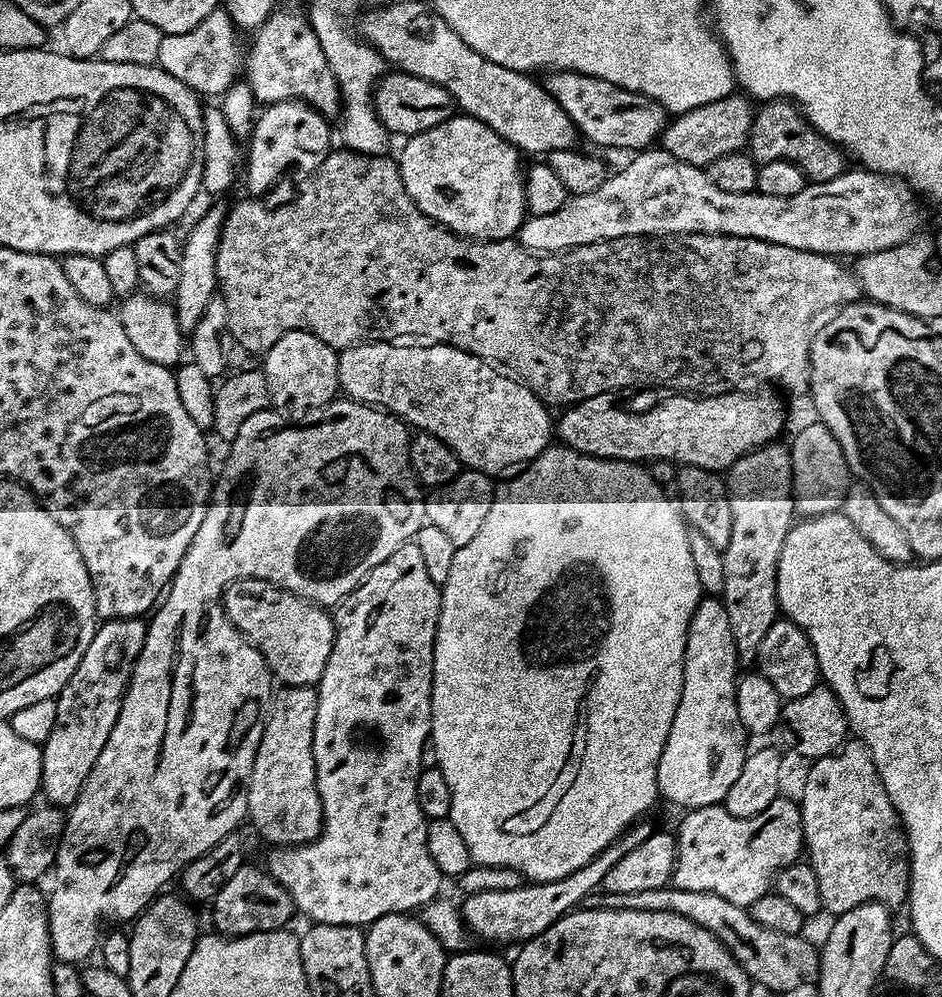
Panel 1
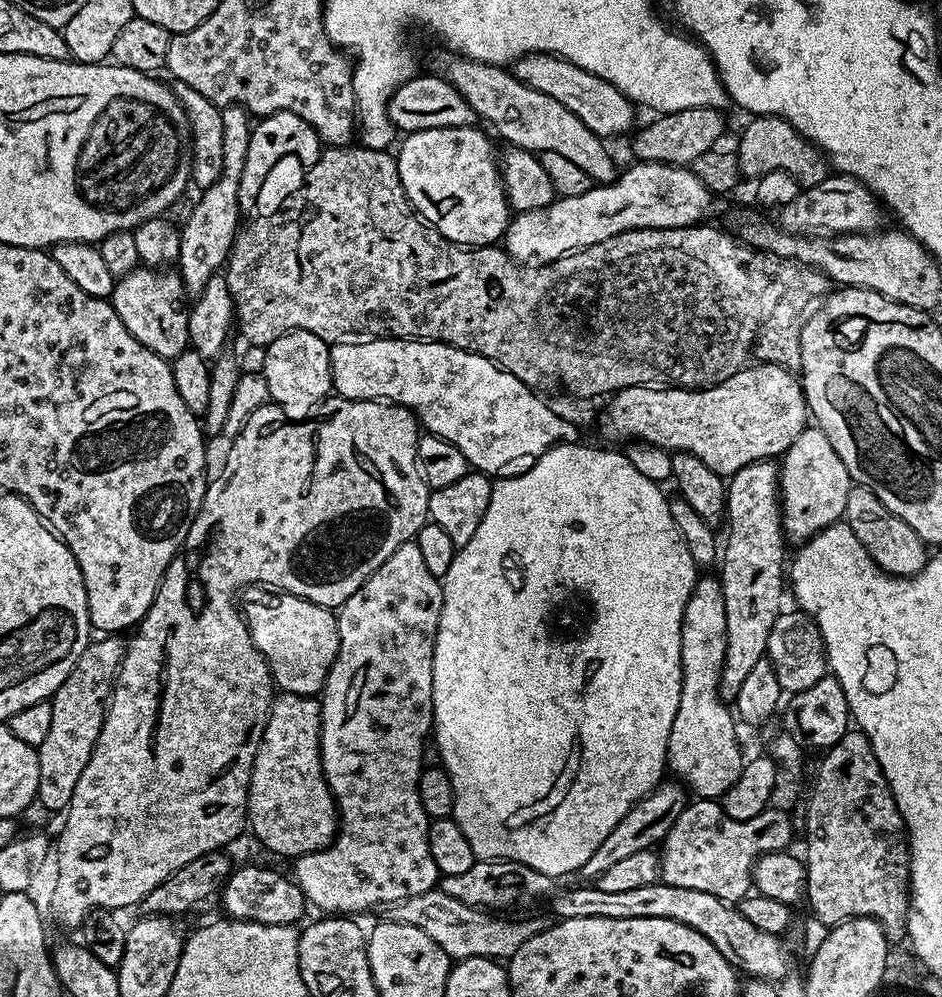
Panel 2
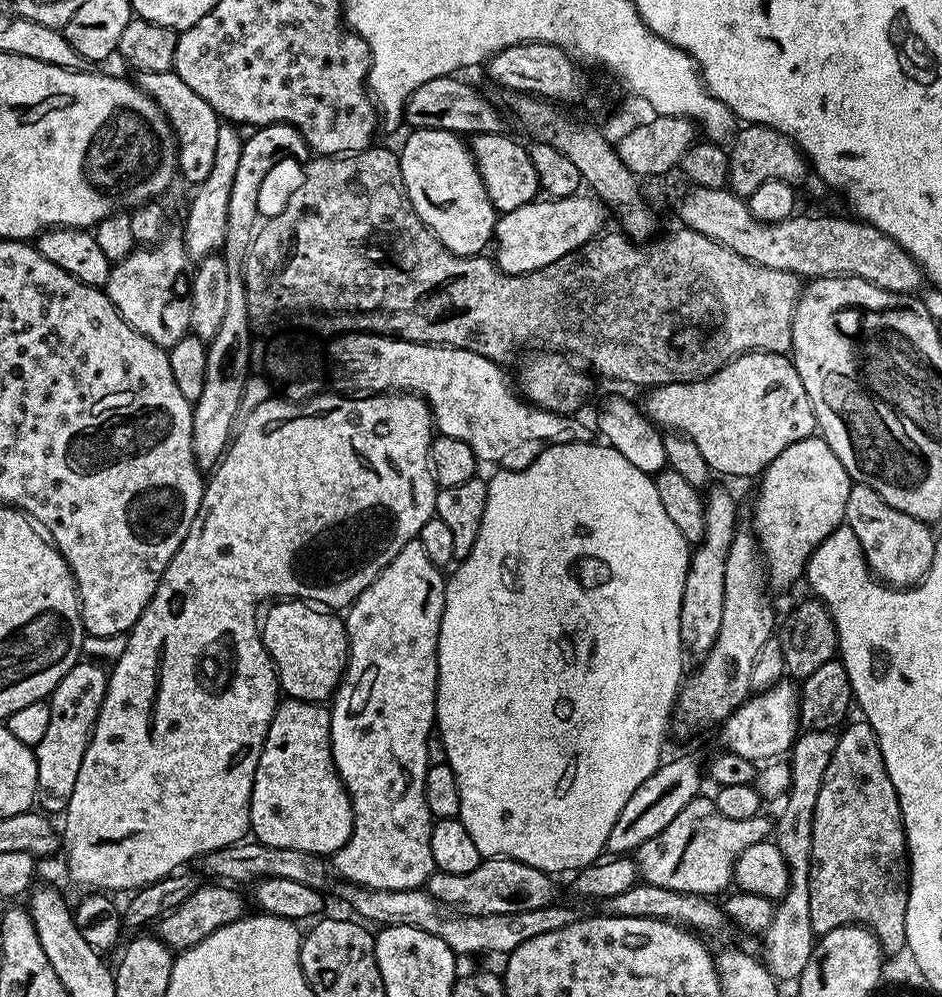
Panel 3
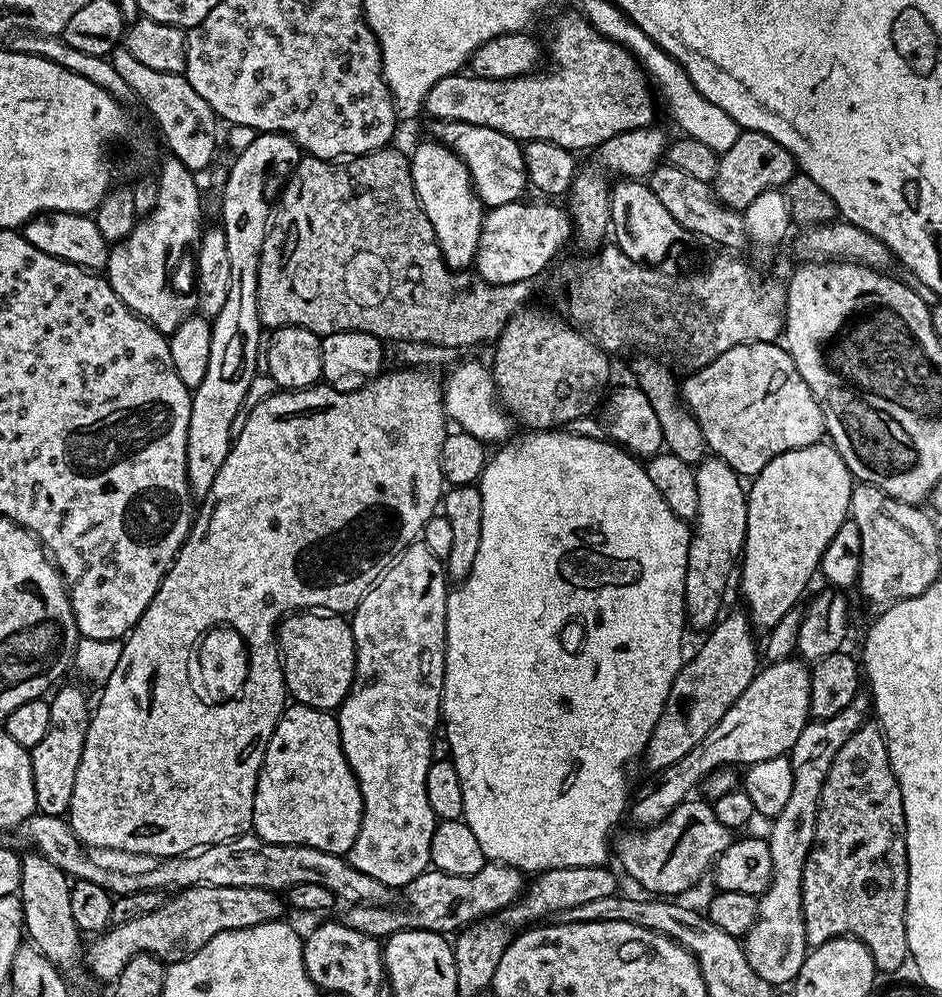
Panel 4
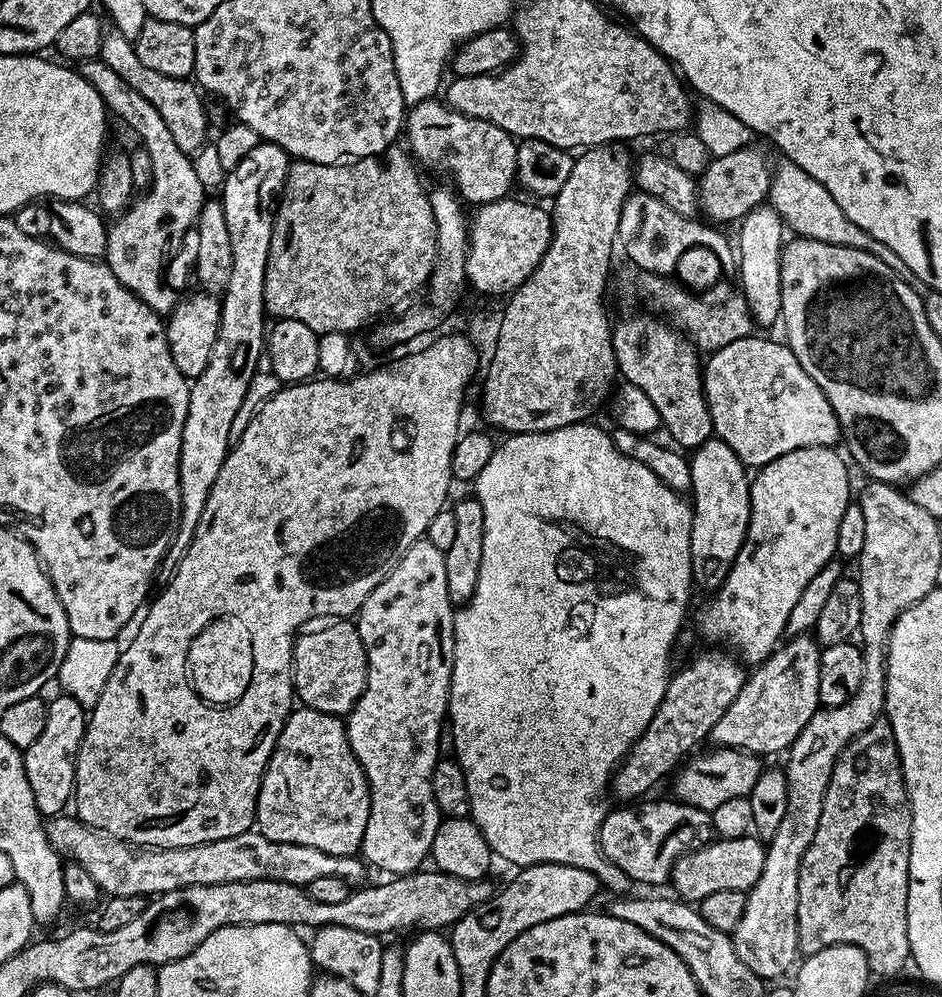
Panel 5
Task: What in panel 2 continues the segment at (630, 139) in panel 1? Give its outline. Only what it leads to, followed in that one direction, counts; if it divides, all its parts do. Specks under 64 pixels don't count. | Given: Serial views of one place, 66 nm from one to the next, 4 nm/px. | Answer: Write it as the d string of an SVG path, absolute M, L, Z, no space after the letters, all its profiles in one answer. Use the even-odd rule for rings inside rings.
M526 52L514 61L510 71L518 78L518 82L530 86L530 90L547 94L549 98L554 98L554 102L562 102L566 110L578 114L578 118L582 118L582 122L586 122L586 126L594 130L596 136L609 138L608 136L620 136L623 132L633 131L632 119L635 118L637 109L632 101L627 100L614 86L610 86L610 82L598 78L598 74L590 74L590 70L582 70L582 66L574 66L574 62L563 60L561 56L551 56L548 52Z

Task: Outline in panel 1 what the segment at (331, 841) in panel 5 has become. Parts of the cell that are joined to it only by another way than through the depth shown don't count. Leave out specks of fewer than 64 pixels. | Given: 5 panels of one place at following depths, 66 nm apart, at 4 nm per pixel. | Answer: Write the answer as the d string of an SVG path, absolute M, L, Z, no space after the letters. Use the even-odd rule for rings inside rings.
M312 686L281 687L272 697L268 719L264 722L262 738L258 742L254 766L246 785L248 816L257 834L271 846L296 848L300 844L308 844L320 837L320 829L324 826L314 766L314 718L318 710L316 693L317 689Z

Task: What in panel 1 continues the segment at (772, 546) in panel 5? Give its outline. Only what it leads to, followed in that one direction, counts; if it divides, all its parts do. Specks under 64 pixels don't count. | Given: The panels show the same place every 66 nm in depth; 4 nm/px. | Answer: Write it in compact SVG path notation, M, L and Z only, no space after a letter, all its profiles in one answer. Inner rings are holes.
M808 424L793 440L790 440L792 454L792 487L796 511L801 517L821 516L837 511L843 505L844 495L850 487L848 463L838 446L838 440L825 424Z

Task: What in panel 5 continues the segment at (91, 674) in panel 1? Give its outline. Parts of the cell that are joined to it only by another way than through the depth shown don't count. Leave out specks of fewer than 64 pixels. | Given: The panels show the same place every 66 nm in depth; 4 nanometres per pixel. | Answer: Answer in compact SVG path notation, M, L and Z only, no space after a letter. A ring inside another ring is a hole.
M57 694L53 700L47 701L46 726L42 734L34 741L34 746L23 749L24 769L26 778L30 782L30 791L34 794L34 802L38 806L41 817L51 818L59 816L69 807L70 801L74 796L76 787L76 755L80 749L80 743L84 737L84 726L86 723L86 710L72 696Z

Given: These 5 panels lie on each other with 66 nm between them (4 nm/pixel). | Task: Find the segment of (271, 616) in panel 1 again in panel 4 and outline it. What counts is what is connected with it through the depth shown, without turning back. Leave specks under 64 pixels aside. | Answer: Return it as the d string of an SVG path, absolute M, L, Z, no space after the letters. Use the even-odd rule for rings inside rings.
M301 610L280 621L278 647L287 695L295 703L311 708L339 709L356 677L356 643L351 623L340 614Z

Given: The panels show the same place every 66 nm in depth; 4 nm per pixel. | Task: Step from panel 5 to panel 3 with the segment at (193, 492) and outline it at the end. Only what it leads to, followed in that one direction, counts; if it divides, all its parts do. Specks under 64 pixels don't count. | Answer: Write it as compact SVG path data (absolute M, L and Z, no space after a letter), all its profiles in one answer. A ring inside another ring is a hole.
M265 124L257 127L254 138L244 141L242 158L230 190L230 214L228 233L224 239L222 255L230 274L230 295L226 305L226 318L222 318L222 330L208 344L206 362L206 386L192 410L192 449L196 455L196 465L202 470L217 467L230 444L234 425L241 415L242 386L246 386L250 369L248 359L252 356L252 331L254 325L248 318L248 299L244 289L244 258L252 245L254 229L257 227L256 215L260 212L260 187L272 172L279 160L309 159L310 149L302 134L289 124ZM256 224L256 225L255 225ZM253 227L253 228L252 228ZM236 415L237 420L236 420ZM236 420L236 421L235 421ZM232 423L233 428L232 428Z

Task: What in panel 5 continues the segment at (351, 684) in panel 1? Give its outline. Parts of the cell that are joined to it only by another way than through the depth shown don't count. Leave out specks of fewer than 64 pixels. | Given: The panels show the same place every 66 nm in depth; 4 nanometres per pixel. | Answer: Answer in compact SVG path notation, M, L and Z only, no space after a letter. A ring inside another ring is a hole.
M426 538L412 543L390 574L366 598L358 613L358 627L362 646L366 650L368 673L366 686L346 717L348 741L368 775L370 818L366 834L360 843L359 855L373 869L392 872L393 877L417 871L423 860L429 859L434 834L442 813L435 804L431 776L440 752L440 727L445 727L448 714L448 695L452 681L454 605L446 590L446 562L444 552Z

